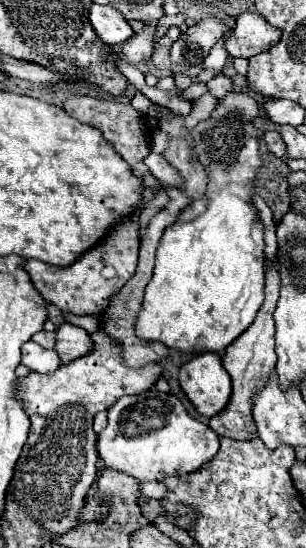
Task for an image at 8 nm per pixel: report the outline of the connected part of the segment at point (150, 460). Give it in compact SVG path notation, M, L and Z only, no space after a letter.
M149 392L123 396L109 410L109 424L97 436L97 450L107 468L121 470L141 482L165 476L185 476L199 470L219 452L219 436L197 418L171 392Z

